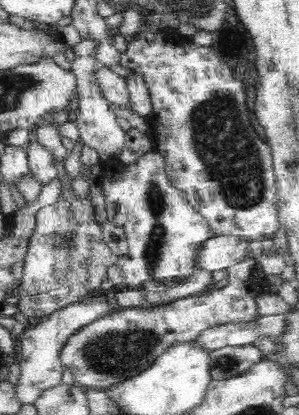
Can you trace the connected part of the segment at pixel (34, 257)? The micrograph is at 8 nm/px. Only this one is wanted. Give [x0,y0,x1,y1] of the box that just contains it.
[17,188,118,317]

